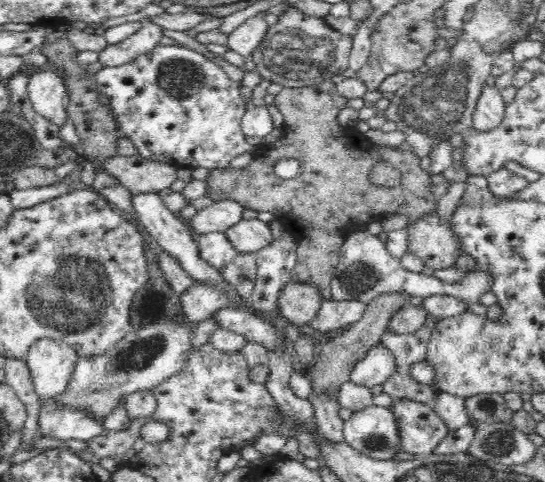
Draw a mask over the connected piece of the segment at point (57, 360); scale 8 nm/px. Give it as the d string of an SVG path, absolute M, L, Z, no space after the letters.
M41 338L29 346L25 361L41 402L61 396L69 388L77 358L65 341Z

